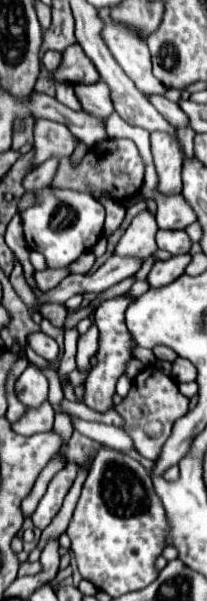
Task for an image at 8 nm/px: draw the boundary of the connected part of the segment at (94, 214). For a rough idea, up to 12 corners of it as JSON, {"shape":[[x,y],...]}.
{"shape":[[47,186],[19,216],[49,268],[97,244],[105,208],[91,194]]}

